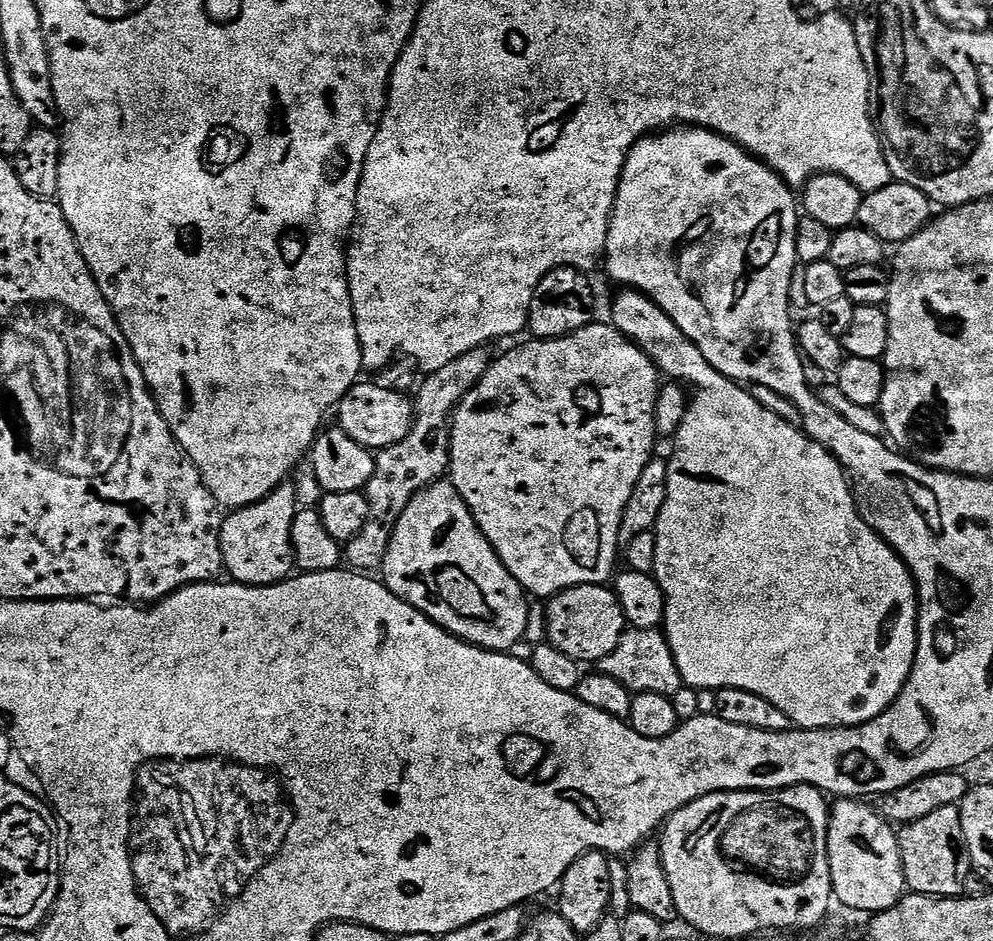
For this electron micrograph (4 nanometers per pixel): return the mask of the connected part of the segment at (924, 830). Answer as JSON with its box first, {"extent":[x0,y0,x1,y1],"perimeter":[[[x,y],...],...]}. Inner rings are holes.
{"extent":[899,804,973,896],"perimeter":[[[955,804],[942,806],[926,818],[918,818],[912,824],[899,829],[900,857],[904,867],[904,883],[912,892],[923,896],[963,896],[968,876],[973,875],[972,859],[966,846],[966,834],[962,834],[962,818]]]}

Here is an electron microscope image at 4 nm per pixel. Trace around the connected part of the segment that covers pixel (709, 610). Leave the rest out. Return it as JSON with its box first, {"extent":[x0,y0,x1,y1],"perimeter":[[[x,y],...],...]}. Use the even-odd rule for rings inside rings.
{"extent":[612,290,918,729],"perimeter":[[[620,290],[612,300],[612,327],[628,340],[643,349],[661,373],[668,374],[672,368],[672,356],[693,360],[688,376],[696,383],[696,396],[691,397],[682,426],[672,444],[672,456],[668,460],[668,493],[662,506],[654,533],[657,540],[657,558],[654,579],[660,587],[659,595],[664,602],[662,631],[668,637],[668,645],[678,662],[680,679],[692,690],[710,688],[737,688],[766,698],[778,710],[790,717],[797,729],[801,728],[856,728],[860,724],[878,718],[898,698],[902,686],[908,680],[916,657],[916,634],[918,631],[918,593],[911,572],[899,554],[860,517],[856,500],[852,497],[852,485],[844,471],[828,449],[814,442],[793,421],[784,420],[778,412],[762,407],[752,397],[747,387],[737,381],[727,380],[716,372],[697,352],[695,344],[680,335],[680,327],[657,304],[635,290]]]}

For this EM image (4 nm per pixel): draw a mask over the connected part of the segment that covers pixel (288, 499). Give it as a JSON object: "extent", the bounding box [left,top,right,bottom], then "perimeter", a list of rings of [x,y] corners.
{"extent":[220,481,300,588],"perimeter":[[[284,481],[266,498],[250,507],[235,509],[221,521],[220,549],[225,571],[235,583],[264,588],[280,584],[295,571],[292,528],[300,502],[293,482]]]}

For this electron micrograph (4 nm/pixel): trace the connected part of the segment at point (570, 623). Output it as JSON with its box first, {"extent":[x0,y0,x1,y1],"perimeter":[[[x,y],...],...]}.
{"extent":[546,584,626,662],"perimeter":[[[579,584],[577,588],[567,588],[565,592],[559,592],[558,595],[551,597],[546,604],[547,615],[547,643],[560,648],[562,654],[570,654],[570,658],[581,662],[599,662],[618,646],[618,638],[626,630],[626,621],[624,611],[620,605],[621,597],[615,596],[611,592],[611,587],[602,584]]]}

